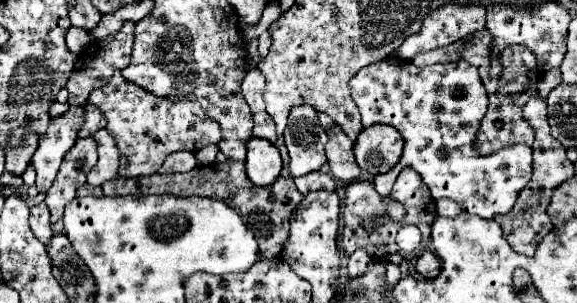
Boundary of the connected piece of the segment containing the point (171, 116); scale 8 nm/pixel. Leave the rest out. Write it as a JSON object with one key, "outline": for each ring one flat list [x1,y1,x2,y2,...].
{"outline":[[116,72,116,76,112,76,108,84,96,88,88,102,98,106,108,120,106,130,114,136,120,150,118,174,124,178,156,174,168,154,180,150,198,152,202,146,218,144,222,140,220,126,210,116,206,116,198,102,192,102,188,98,182,98,178,102,158,98,136,84,128,84,120,72]]}

